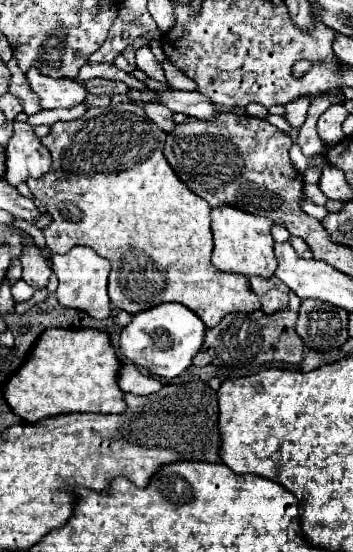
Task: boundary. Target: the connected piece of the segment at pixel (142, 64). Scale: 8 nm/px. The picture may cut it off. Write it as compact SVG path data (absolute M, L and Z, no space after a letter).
M148 45L136 49L136 65L138 65L150 79L156 79L156 81L160 81L160 83L166 83L162 65L156 63L154 53L152 53L152 49L150 49Z

